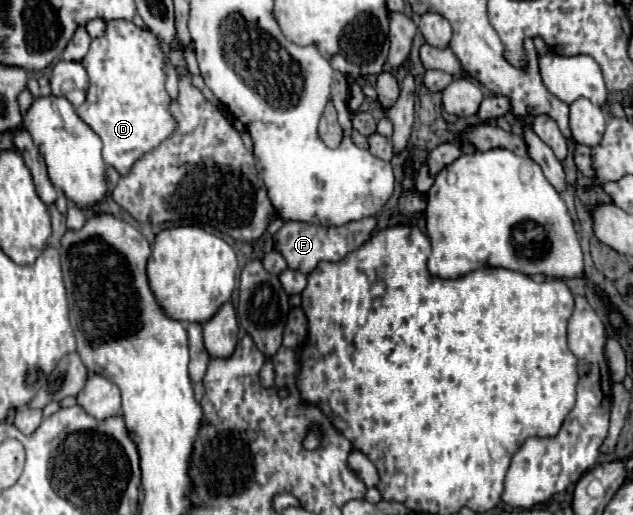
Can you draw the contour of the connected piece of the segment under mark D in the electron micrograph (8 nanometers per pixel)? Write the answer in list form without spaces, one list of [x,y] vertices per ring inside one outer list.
[[[110,20],[104,36],[94,38],[88,54],[82,58],[82,66],[88,72],[88,94],[86,102],[76,108],[76,114],[102,138],[104,162],[122,176],[146,152],[170,138],[176,128],[170,112],[172,100],[164,86],[164,64],[166,56],[154,32],[124,20]]]

